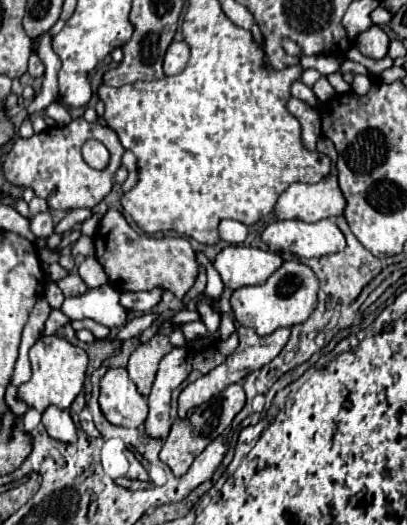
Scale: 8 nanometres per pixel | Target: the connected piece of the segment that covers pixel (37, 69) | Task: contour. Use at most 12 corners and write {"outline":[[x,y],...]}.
{"outline":[[37,49],[31,51],[27,73],[41,77],[45,65],[41,63]]}

